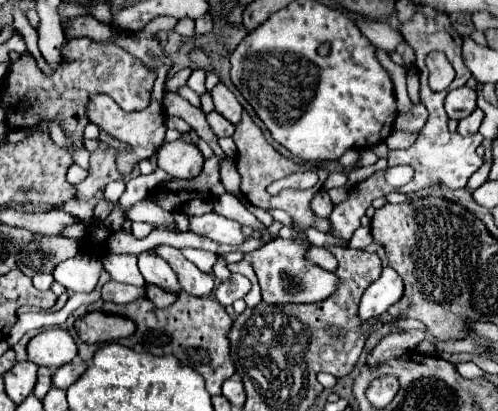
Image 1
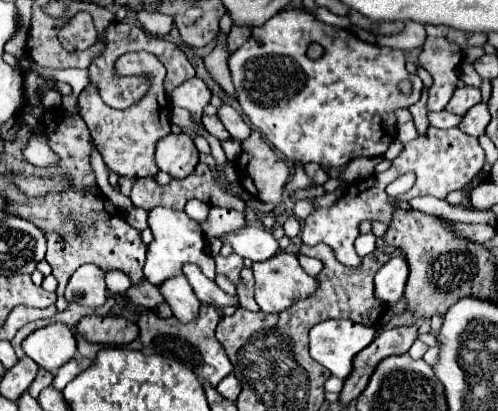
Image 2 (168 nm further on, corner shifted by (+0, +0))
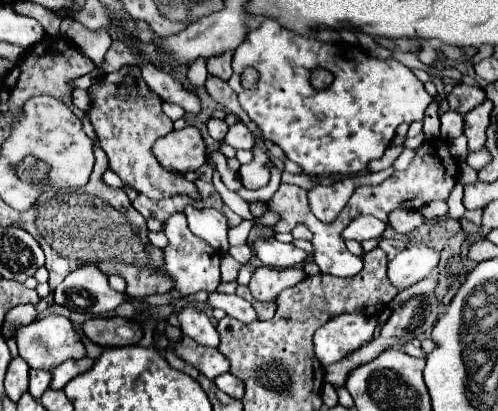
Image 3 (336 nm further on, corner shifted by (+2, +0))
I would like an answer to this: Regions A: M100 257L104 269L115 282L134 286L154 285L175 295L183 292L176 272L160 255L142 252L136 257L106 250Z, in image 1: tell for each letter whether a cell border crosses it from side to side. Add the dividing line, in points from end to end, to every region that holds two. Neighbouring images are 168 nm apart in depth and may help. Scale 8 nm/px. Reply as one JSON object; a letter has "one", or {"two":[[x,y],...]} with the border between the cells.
{"A":{"two":[[137,257],[136,264],[146,284]]}}

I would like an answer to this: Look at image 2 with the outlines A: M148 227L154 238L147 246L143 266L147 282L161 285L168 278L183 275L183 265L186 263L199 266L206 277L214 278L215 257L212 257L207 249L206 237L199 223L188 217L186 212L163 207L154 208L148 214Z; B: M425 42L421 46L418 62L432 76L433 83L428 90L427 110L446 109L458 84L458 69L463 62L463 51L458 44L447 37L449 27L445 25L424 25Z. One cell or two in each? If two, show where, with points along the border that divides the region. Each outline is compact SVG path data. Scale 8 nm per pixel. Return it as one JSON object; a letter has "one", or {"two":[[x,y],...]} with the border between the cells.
{"A":"one","B":"one"}

